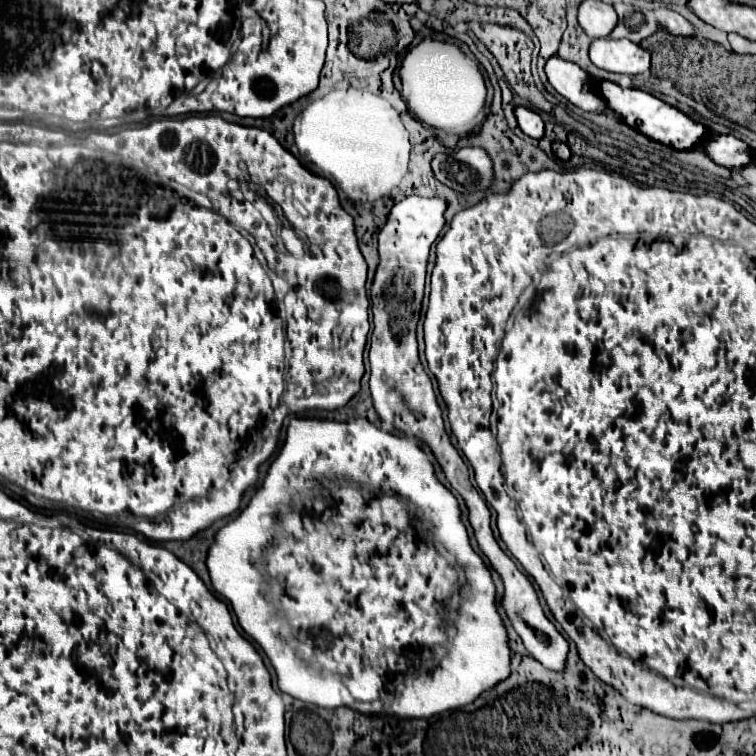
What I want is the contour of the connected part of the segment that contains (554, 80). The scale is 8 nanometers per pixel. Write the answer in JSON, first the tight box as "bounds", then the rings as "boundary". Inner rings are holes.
{"bounds":[545,54,607,112],"boundary":[[[553,54],[545,64],[545,72],[551,86],[575,106],[587,112],[607,110],[607,106],[603,104],[603,98],[595,88],[595,80],[573,62],[563,60],[559,54]]]}

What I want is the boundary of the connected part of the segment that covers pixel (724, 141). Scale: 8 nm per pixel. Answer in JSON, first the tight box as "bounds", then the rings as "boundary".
{"bounds":[701,132,751,170],"boundary":[[[709,132],[703,138],[701,148],[713,162],[717,162],[725,168],[731,168],[731,170],[751,164],[751,148],[743,140],[735,138],[733,134]]]}

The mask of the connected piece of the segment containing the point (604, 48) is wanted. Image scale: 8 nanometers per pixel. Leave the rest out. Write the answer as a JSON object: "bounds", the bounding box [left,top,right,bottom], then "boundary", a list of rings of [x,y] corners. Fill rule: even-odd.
{"bounds":[591,38,651,74],"boundary":[[[601,38],[591,44],[591,62],[607,72],[643,74],[651,66],[651,54],[631,40]]]}

